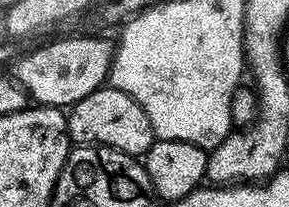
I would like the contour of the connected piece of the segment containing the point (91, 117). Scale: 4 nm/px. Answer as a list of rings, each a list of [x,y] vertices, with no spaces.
[[[113,87],[92,91],[92,95],[84,95],[84,99],[69,106],[66,126],[75,146],[103,145],[139,159],[145,158],[156,140],[152,123],[148,123],[148,115],[144,115],[144,107],[140,107],[132,95]]]

